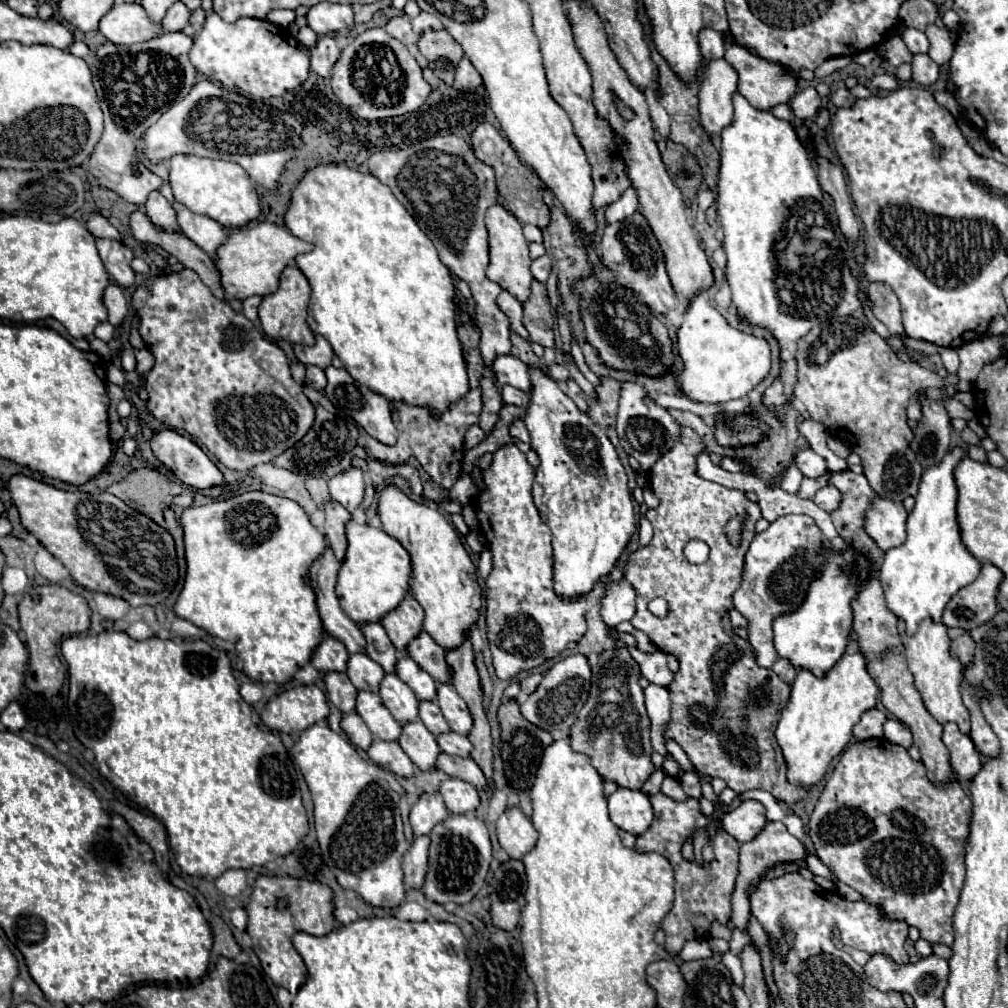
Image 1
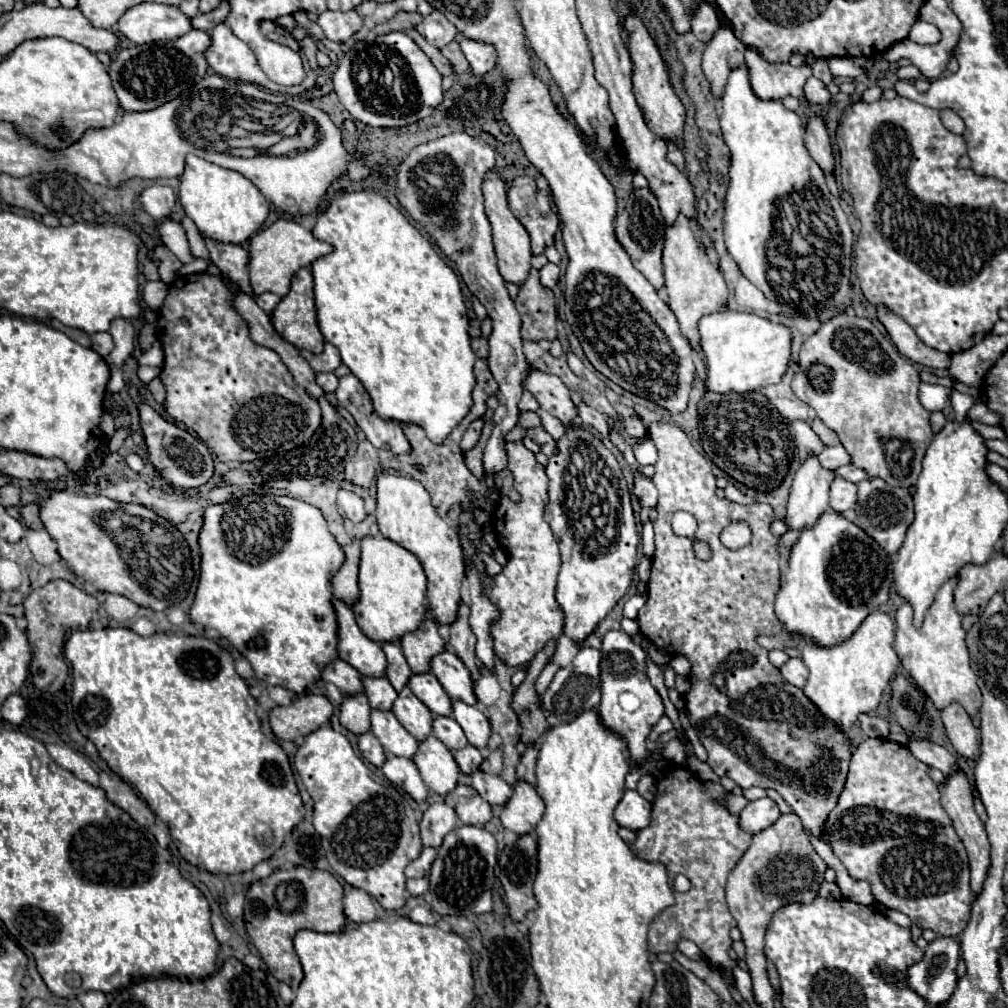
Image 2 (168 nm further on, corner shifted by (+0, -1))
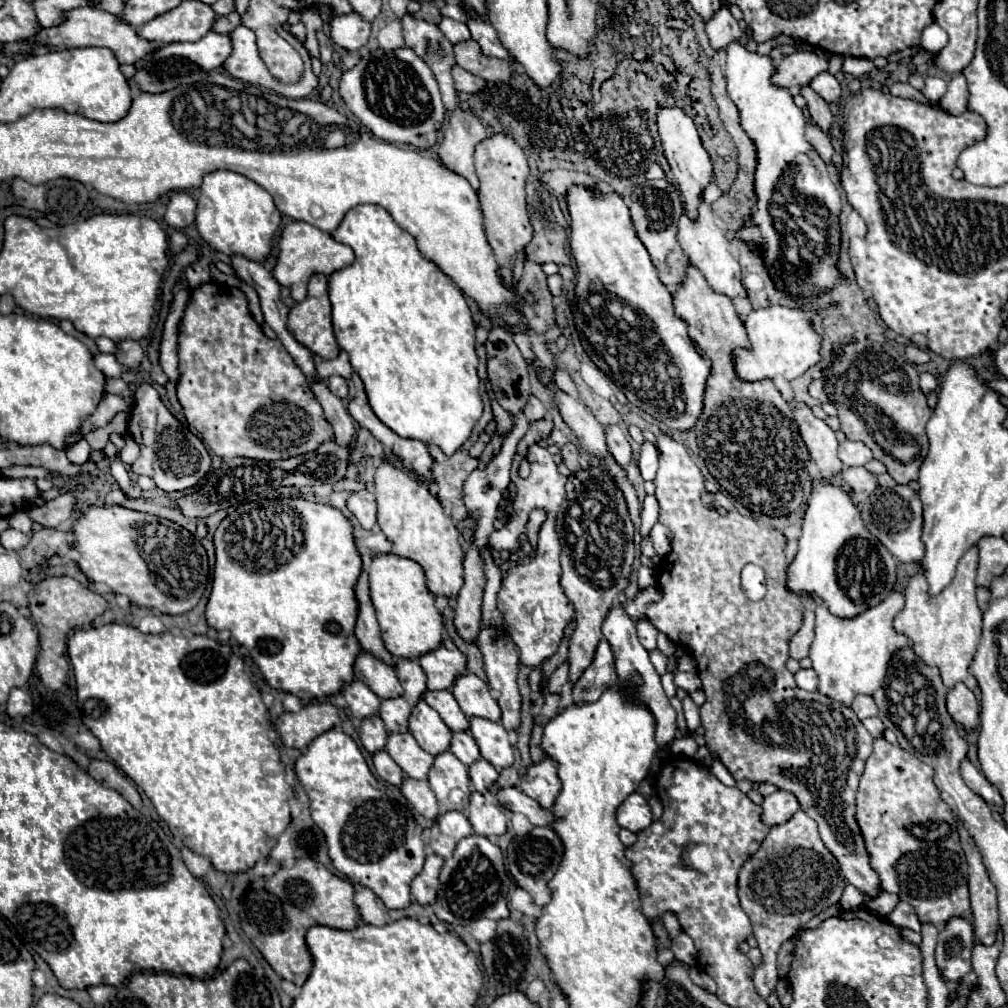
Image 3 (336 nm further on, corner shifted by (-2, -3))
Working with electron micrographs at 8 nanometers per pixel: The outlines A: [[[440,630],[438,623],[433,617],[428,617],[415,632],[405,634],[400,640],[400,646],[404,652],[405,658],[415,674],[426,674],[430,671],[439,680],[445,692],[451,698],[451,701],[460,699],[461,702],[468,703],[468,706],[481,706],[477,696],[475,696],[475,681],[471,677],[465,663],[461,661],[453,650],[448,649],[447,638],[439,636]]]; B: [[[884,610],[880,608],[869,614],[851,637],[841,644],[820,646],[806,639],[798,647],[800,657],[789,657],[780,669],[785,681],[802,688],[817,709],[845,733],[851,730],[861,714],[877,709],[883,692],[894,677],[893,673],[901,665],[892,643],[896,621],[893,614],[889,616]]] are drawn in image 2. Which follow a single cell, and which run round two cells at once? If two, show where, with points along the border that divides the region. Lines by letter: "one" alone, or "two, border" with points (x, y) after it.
A: two, border (448, 649), (438, 653), (430, 661), (430, 670)
B: two, border (800, 657), (800, 660), (808, 670), (803, 688)

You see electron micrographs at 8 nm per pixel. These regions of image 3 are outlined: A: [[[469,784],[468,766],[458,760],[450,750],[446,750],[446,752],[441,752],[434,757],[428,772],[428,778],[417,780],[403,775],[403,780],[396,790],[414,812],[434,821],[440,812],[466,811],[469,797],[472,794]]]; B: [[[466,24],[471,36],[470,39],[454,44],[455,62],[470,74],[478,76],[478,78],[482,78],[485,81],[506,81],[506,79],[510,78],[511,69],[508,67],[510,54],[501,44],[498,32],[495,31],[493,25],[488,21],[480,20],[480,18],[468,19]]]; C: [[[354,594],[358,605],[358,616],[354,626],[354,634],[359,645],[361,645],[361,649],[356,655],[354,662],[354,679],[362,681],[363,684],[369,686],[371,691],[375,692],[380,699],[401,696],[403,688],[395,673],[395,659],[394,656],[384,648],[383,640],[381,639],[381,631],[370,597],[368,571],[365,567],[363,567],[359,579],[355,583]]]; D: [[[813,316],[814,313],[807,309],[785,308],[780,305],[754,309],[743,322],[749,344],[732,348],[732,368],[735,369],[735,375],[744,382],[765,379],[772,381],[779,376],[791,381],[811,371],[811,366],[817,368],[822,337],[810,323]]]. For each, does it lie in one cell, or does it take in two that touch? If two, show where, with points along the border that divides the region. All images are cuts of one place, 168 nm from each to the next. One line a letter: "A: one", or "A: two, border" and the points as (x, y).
A: two, border (426, 778), (434, 795), (441, 811)
B: two, border (469, 39), (472, 39), (477, 44), (479, 50), (484, 55), (507, 61)
C: two, border (361, 649), (364, 648), (393, 665)
D: one

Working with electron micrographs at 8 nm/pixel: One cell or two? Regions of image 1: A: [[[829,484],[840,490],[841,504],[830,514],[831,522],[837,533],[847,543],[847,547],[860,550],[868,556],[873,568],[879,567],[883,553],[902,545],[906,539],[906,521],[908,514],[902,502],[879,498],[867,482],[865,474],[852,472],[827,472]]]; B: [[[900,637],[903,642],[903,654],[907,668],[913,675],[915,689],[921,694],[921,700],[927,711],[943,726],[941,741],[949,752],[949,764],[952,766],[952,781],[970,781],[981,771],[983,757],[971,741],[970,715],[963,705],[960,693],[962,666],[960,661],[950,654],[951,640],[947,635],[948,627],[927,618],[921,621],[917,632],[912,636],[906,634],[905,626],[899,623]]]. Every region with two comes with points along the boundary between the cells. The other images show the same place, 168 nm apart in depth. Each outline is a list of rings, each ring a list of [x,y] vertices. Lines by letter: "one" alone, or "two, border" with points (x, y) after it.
A: two, border (876, 496), (864, 513), (864, 530), (883, 552)
B: two, border (942, 724), (952, 721), (961, 732), (968, 735)

